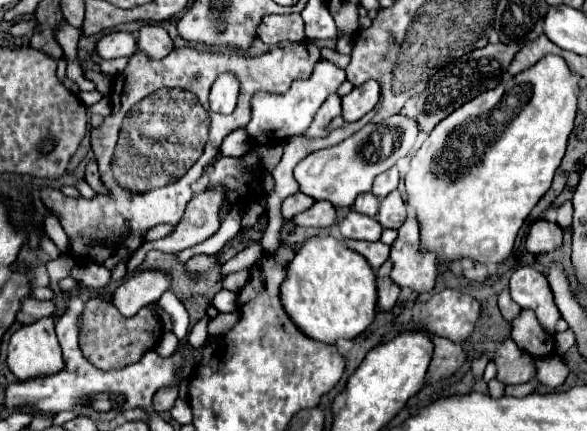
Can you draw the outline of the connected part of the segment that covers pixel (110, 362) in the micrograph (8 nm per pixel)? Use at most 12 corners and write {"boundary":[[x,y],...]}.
{"boundary":[[86,303],[80,349],[106,371],[138,361],[164,333],[148,307],[120,317]]}

